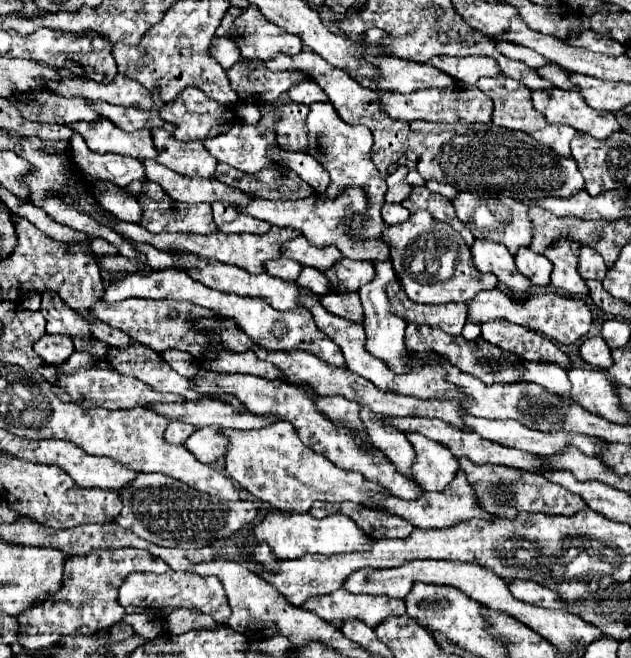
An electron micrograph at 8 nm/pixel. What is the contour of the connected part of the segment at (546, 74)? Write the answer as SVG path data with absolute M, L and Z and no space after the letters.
M546 64L542 68L536 70L542 78L550 80L556 88L562 88L562 90L580 90L580 86L572 84L570 82L570 72L564 70L562 66L554 66L554 64Z

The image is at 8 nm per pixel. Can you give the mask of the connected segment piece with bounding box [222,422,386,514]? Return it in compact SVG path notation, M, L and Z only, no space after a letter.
M274 422L258 430L234 430L222 428L222 434L228 440L226 446L226 474L246 488L254 498L266 502L268 506L300 514L308 512L316 500L322 502L356 502L370 506L370 496L376 490L386 492L380 484L362 478L362 474L346 472L328 462L322 454L316 454L312 448L302 444L296 430L288 422Z

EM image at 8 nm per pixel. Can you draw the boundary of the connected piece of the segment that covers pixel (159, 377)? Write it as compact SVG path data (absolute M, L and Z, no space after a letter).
M130 342L128 350L110 348L106 360L120 374L134 376L148 384L152 390L180 394L188 402L196 402L202 398L202 394L196 390L190 378L184 378L178 372L174 372L158 352L154 352L148 346L140 346L138 342Z

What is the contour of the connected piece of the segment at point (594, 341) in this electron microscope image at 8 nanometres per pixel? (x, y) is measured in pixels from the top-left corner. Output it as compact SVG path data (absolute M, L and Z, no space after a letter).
M594 336L594 338L586 338L580 346L580 358L594 366L594 368L602 368L606 370L612 364L612 356L610 356L610 348L604 342L604 338Z

